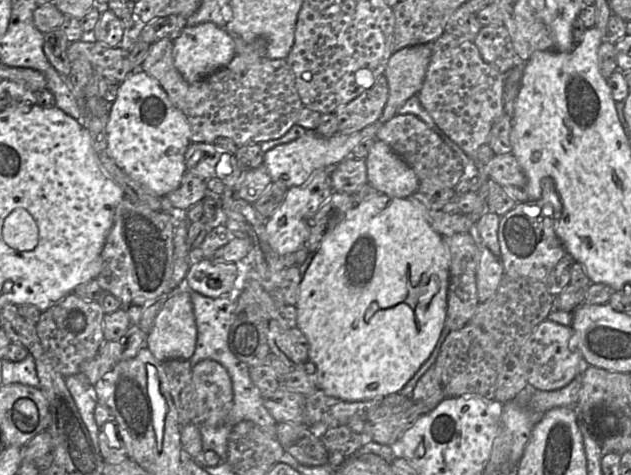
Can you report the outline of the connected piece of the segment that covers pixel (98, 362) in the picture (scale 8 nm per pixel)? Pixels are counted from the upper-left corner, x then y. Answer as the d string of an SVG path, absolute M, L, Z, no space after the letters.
M138 325L130 326L123 337L116 341L105 341L94 359L82 365L83 373L94 386L106 373L119 362L133 359L139 351L147 347L148 334Z

